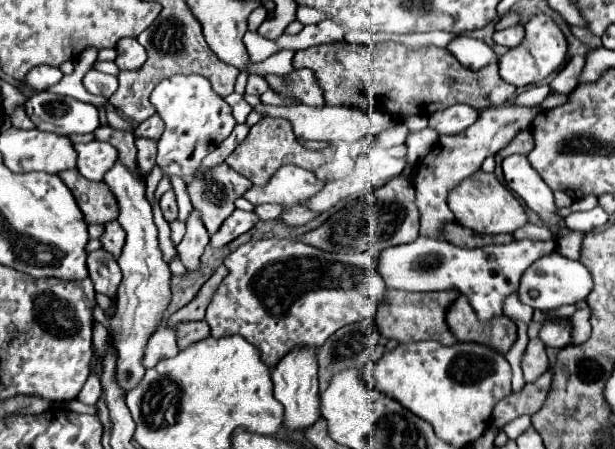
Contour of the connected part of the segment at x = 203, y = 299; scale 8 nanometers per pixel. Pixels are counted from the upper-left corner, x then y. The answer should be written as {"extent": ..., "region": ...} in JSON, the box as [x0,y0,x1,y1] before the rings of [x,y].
{"extent":[169,265,227,329],"region":[[[221,265],[221,267],[211,275],[209,283],[205,283],[205,285],[201,287],[201,291],[197,293],[197,297],[195,297],[191,303],[187,303],[183,309],[179,309],[179,311],[169,319],[169,327],[171,327],[171,329],[177,329],[177,325],[183,323],[183,321],[203,321],[205,309],[207,309],[213,293],[217,291],[219,283],[221,283],[225,277],[227,277],[227,267]]]}

